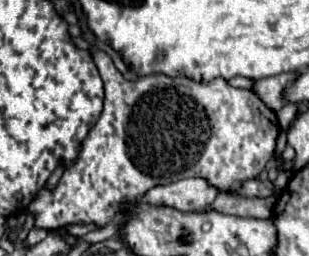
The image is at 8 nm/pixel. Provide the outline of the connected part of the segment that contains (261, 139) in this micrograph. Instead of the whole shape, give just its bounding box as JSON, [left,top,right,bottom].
[29,50,279,230]

